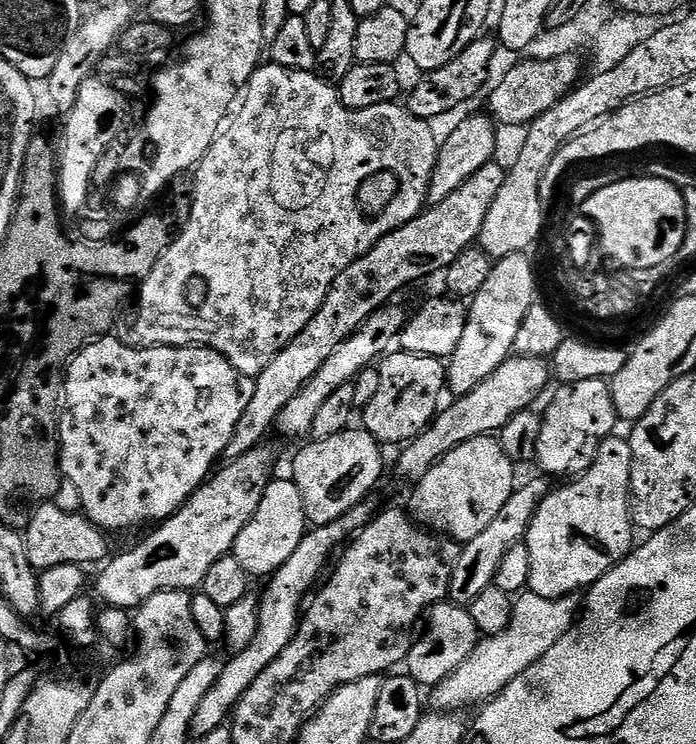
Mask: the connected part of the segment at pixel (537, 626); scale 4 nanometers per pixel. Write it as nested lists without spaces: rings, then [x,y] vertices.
[[[523,591],[515,597],[512,606],[512,617],[510,626],[506,630],[499,632],[497,636],[484,636],[477,643],[475,650],[449,674],[441,684],[435,685],[431,689],[433,709],[444,714],[452,714],[456,708],[464,708],[467,704],[483,705],[485,702],[498,695],[511,680],[518,678],[534,662],[572,629],[582,611],[582,600],[579,595],[573,594],[563,596],[555,600],[554,598],[538,598],[538,594],[530,591]]]

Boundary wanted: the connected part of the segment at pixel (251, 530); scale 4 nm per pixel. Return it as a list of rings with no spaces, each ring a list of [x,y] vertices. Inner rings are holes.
[[[273,478],[262,494],[262,502],[258,502],[258,510],[246,522],[246,526],[238,534],[234,555],[238,562],[242,562],[242,570],[248,572],[249,577],[271,577],[298,550],[298,542],[302,542],[306,531],[306,517],[302,494],[298,490],[295,480],[291,478]]]

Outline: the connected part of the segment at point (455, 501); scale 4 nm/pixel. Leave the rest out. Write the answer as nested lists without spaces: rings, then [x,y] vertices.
[[[495,435],[479,436],[470,442],[462,442],[443,456],[422,479],[415,481],[411,515],[417,525],[433,533],[443,534],[449,540],[467,542],[478,538],[478,534],[482,534],[482,530],[486,530],[486,526],[490,526],[490,522],[498,518],[498,510],[506,506],[510,494],[517,487],[516,472],[518,472],[517,465],[513,464],[506,450],[502,450]]]

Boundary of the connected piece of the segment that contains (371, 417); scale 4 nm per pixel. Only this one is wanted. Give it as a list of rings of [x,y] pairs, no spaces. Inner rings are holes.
[[[392,350],[379,361],[378,367],[378,394],[362,409],[362,428],[381,445],[403,446],[425,432],[436,419],[441,407],[440,395],[446,392],[446,364],[433,356]]]

